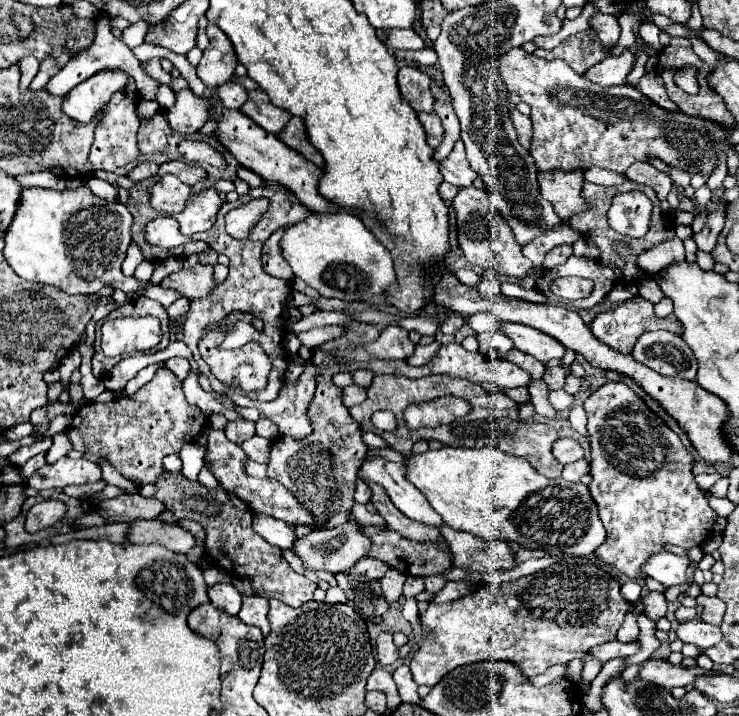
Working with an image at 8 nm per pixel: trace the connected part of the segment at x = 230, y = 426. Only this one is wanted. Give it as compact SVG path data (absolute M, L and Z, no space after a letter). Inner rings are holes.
M236 420L236 422L228 422L224 426L224 432L228 436L228 440L232 440L234 444L242 444L248 438L254 436L254 422L250 420Z

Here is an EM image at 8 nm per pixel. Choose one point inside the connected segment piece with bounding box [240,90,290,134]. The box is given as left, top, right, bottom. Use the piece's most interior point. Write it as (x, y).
(258, 107)

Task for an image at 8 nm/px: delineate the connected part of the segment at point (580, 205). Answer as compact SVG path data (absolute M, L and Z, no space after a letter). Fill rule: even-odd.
M542 172L538 180L540 194L552 204L554 212L562 220L568 220L574 214L588 210L584 198L580 196L584 182L582 172Z

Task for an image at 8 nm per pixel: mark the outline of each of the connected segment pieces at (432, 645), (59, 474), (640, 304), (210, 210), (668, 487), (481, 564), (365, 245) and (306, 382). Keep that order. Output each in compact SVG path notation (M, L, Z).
M560 560L542 572L512 582L480 586L476 592L454 602L430 602L428 610L420 616L424 640L414 650L410 670L414 682L426 686L438 684L458 666L486 660L512 662L520 666L524 676L538 676L554 664L568 664L572 658L582 658L590 648L616 640L616 632L628 610L630 602L622 598L620 584L608 572L592 564L568 564L566 560Z
M60 458L56 464L42 466L32 480L28 480L28 486L36 490L52 490L52 488L66 488L66 486L80 486L88 482L98 482L102 478L100 466L90 460L70 460Z
M634 296L630 298L628 302L622 302L618 306L612 306L610 310L606 312L600 312L592 322L590 322L590 328L592 328L592 334L602 340L604 344L608 344L610 348L622 352L622 354L630 354L636 340L640 338L640 334L648 332L648 330L668 330L668 332L674 332L674 334L682 334L682 324L676 320L674 314L666 316L666 318L656 318L654 316L654 304L640 298L640 296Z
M206 188L192 194L192 200L188 200L184 212L174 216L176 222L180 224L180 232L184 236L192 236L194 232L210 230L220 206L222 202L214 188Z
M606 382L602 388L594 390L586 402L584 410L588 414L588 434L592 448L594 468L592 482L588 484L590 496L598 506L600 520L604 524L608 539L599 546L595 555L634 578L640 576L638 568L656 552L662 550L662 544L680 544L680 548L700 546L710 534L716 520L716 512L710 508L704 492L696 486L686 486L686 466L692 466L692 456L682 446L680 438L660 420L654 412L624 384L624 382Z
M442 526L440 534L452 550L454 568L480 574L516 568L516 554L504 540L480 540L478 536L458 532L448 526Z
M344 210L330 214L314 212L302 222L290 224L284 230L280 248L294 276L304 280L324 298L346 302L368 300L370 296L380 296L384 288L396 282L390 252L374 238L358 216Z
M306 366L306 368L304 368L304 374L302 374L298 380L294 380L294 382L284 382L284 386L282 386L278 398L272 400L272 402L254 402L254 400L250 400L250 398L246 398L244 394L234 392L234 390L226 392L226 396L228 396L232 402L236 402L238 406L256 406L256 408L262 412L264 418L272 420L272 422L278 426L280 434L286 434L286 436L304 440L306 436L312 434L312 426L310 426L310 420L308 420L306 412L308 412L308 404L310 404L310 400L312 400L312 396L314 396L314 390L316 390L316 376L318 376L318 368L316 368L316 366Z

